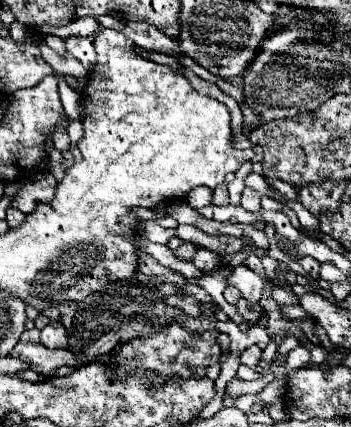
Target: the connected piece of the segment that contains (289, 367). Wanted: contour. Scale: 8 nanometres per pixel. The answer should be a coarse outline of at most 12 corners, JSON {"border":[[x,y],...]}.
{"border":[[305,346],[291,350],[285,362],[289,376],[295,368],[309,364]]}

